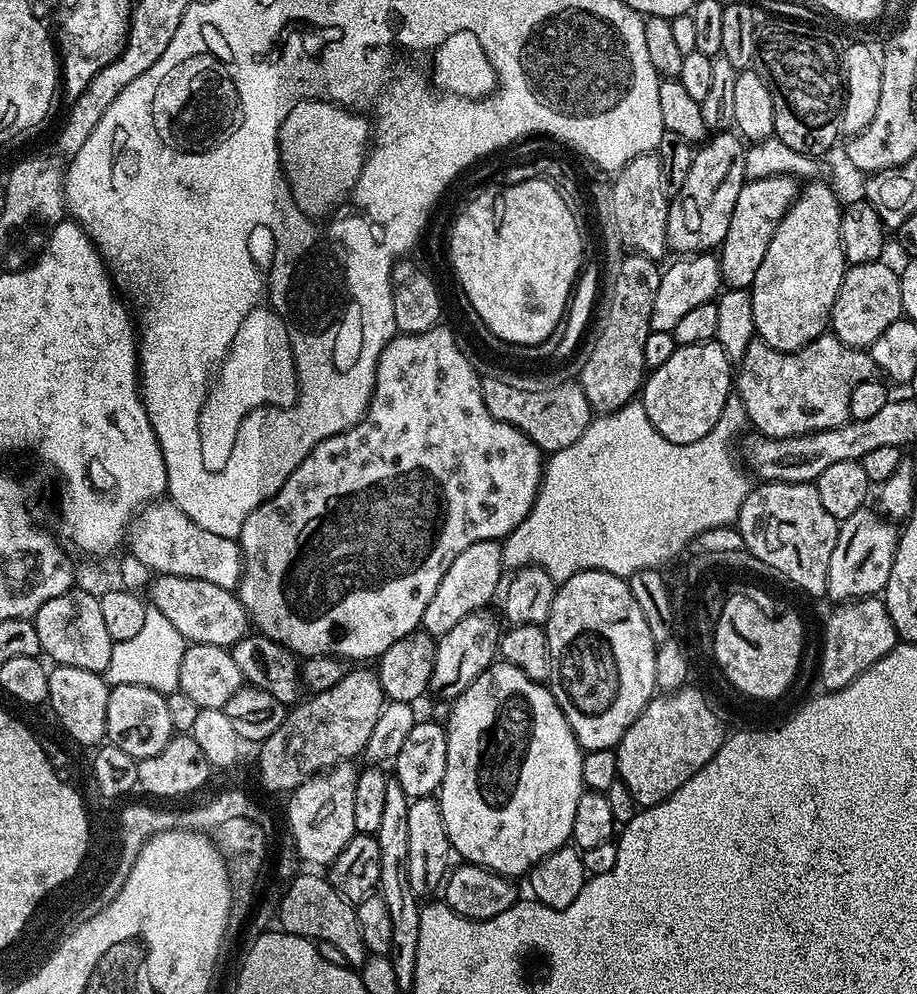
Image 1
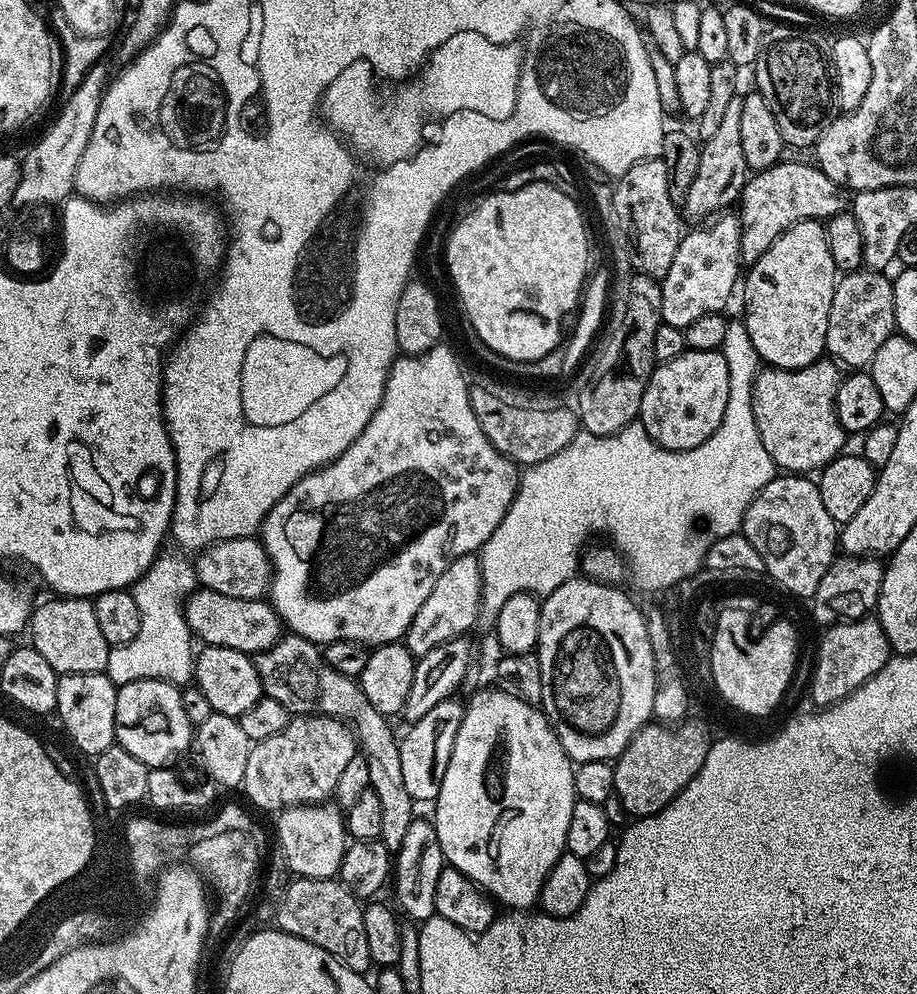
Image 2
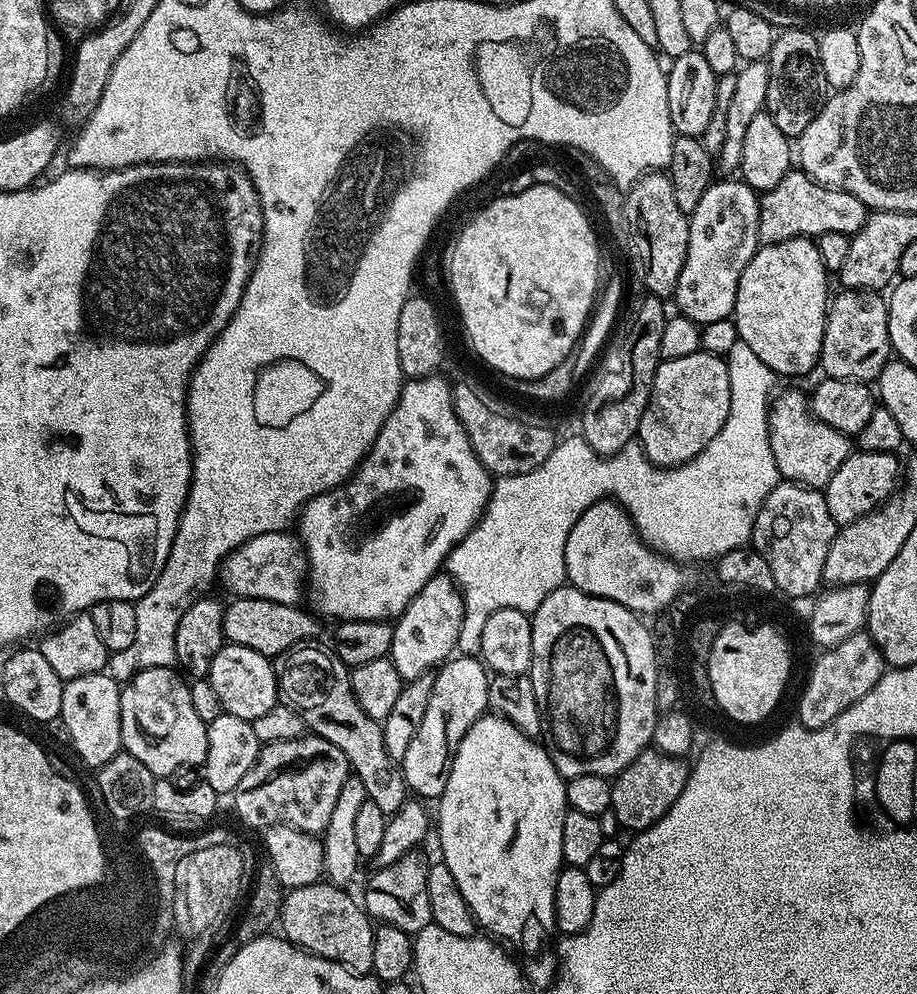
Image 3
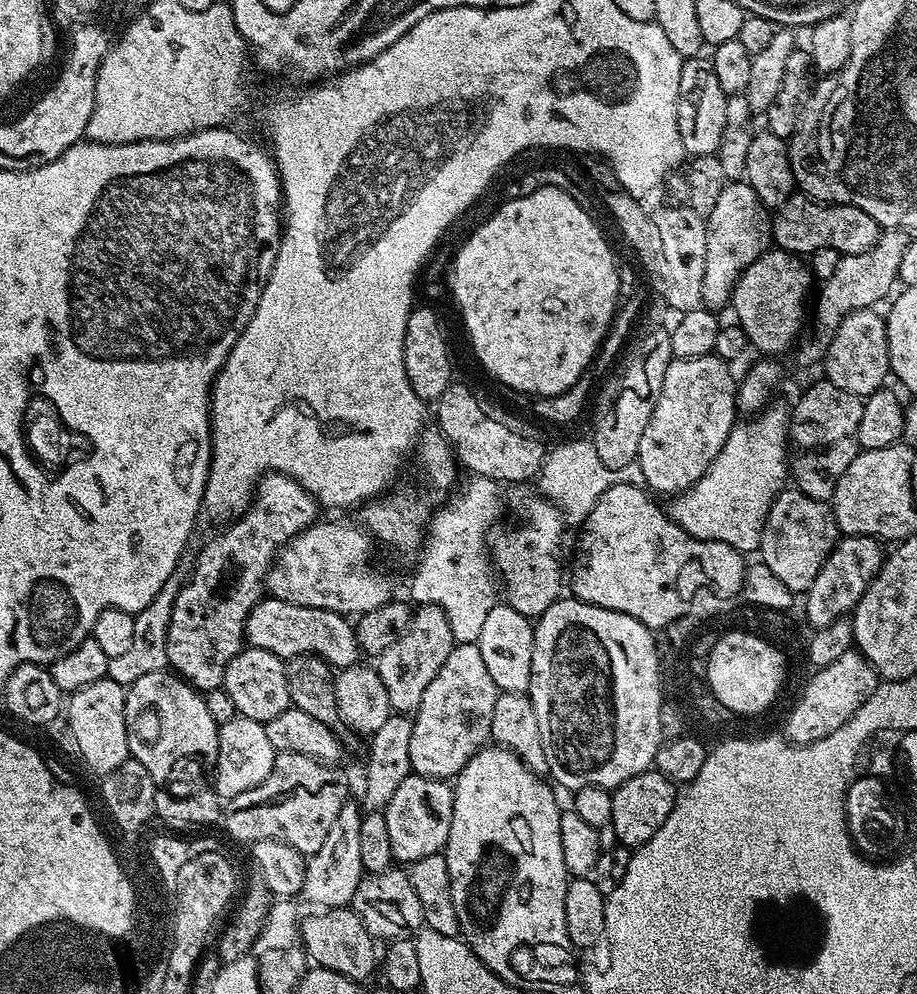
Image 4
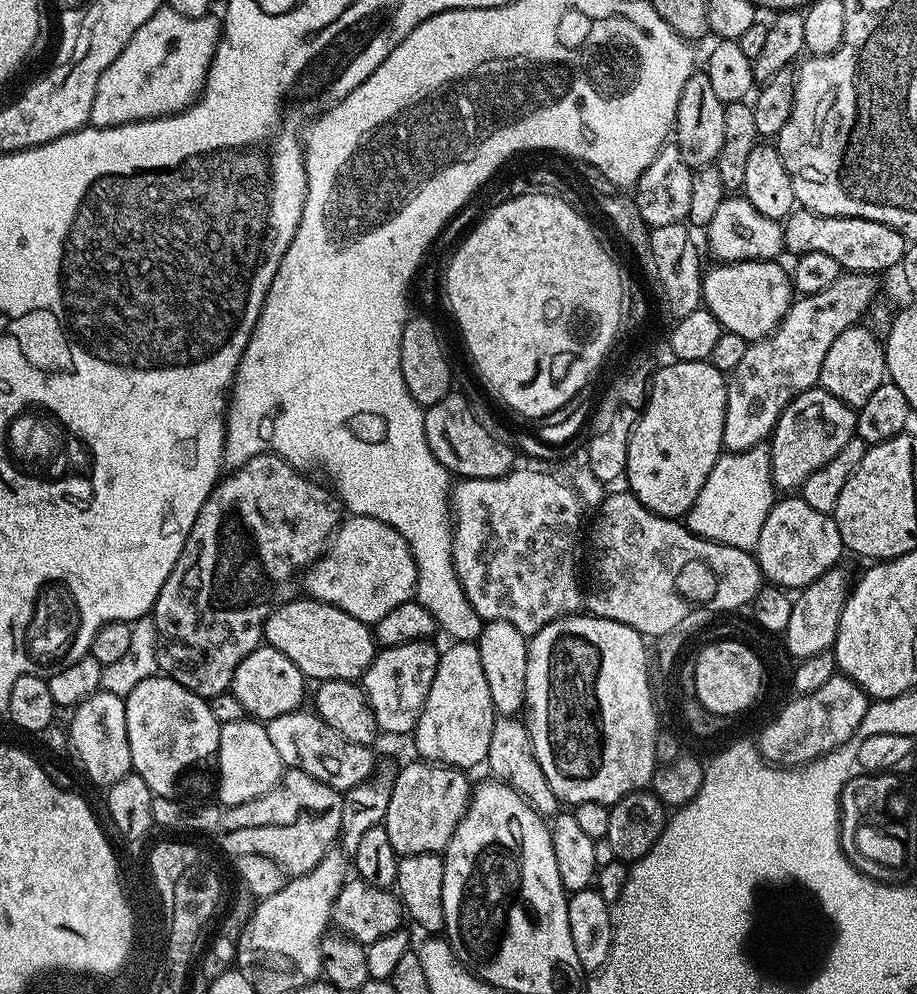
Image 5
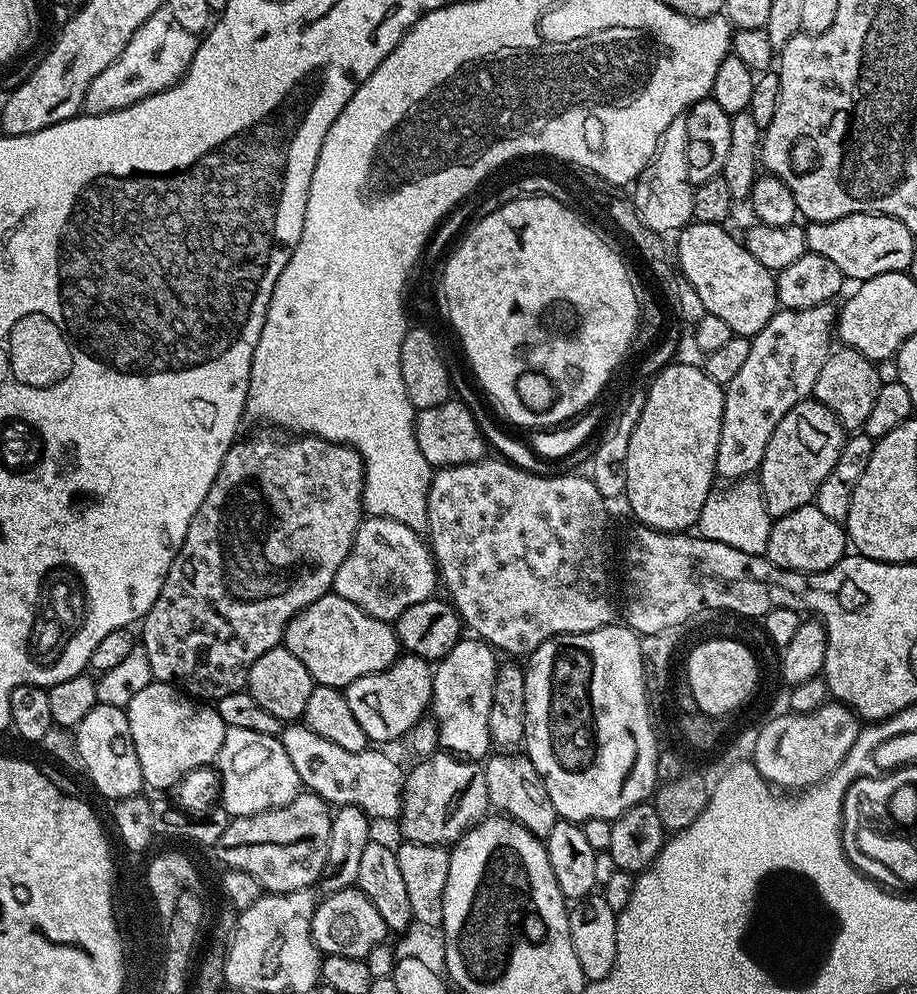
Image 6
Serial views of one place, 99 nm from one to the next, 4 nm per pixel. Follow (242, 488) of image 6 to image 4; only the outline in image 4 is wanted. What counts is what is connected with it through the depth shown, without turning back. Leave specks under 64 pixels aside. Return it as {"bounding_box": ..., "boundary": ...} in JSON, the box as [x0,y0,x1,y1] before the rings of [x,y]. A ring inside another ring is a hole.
{"bounding_box":[166,472,318,694],"boundary":[[[265,472],[256,481],[252,499],[247,508],[239,513],[231,522],[225,523],[217,536],[212,536],[200,548],[196,561],[192,564],[192,573],[180,585],[176,601],[170,614],[170,626],[166,634],[166,654],[168,668],[181,680],[191,684],[197,692],[203,694],[221,687],[226,674],[226,666],[230,658],[234,658],[245,647],[244,627],[250,610],[266,592],[265,580],[268,568],[276,558],[276,553],[293,540],[300,532],[304,532],[312,524],[317,523],[318,505],[296,480],[289,479],[281,472]]]}

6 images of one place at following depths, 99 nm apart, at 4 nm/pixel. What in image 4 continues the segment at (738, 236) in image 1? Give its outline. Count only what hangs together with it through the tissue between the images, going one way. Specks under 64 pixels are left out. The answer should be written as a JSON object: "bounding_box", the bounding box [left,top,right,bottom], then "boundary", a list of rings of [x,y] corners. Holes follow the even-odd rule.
{"bounding_box":[770,194,881,256],"boundary":[[[803,194],[789,196],[779,208],[775,209],[770,220],[771,243],[781,252],[793,254],[811,254],[823,248],[833,248],[838,250],[841,256],[853,256],[873,248],[880,241],[881,235],[880,224],[874,222],[874,218],[870,218],[870,214],[866,214],[866,210],[858,210],[849,204],[825,204]]]}

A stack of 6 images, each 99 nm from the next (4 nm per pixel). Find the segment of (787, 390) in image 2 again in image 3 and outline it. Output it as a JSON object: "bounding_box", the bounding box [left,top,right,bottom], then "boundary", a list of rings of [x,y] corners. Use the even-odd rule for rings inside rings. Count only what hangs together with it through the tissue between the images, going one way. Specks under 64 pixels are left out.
{"bounding_box":[768,388,853,490],"boundary":[[[796,388],[782,392],[773,399],[768,410],[768,433],[774,462],[785,481],[801,484],[803,488],[823,490],[830,478],[834,478],[834,470],[838,470],[853,451],[853,441],[815,416],[807,395],[803,396]]]}

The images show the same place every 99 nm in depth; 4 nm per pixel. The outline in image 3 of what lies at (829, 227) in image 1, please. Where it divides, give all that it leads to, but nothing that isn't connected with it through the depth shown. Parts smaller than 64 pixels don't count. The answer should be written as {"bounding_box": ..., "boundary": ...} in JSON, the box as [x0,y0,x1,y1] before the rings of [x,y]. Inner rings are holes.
{"bounding_box":[734,236,830,377],"boundary":[[[807,236],[790,238],[786,242],[766,244],[757,247],[752,261],[742,270],[736,295],[734,319],[740,335],[740,343],[750,346],[766,366],[776,373],[777,377],[804,376],[820,363],[824,323],[828,317],[830,291],[828,292],[830,273],[822,262],[816,240]]]}

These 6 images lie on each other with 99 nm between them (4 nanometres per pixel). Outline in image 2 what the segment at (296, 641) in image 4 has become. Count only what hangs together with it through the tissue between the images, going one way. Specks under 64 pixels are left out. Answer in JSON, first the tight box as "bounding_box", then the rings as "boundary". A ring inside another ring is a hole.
{"bounding_box":[184,586,282,654],"boundary":[[[203,586],[197,587],[185,600],[184,617],[197,641],[204,640],[200,642],[205,645],[213,644],[249,654],[270,650],[270,646],[277,644],[282,635],[280,615],[267,599],[230,598]]]}

